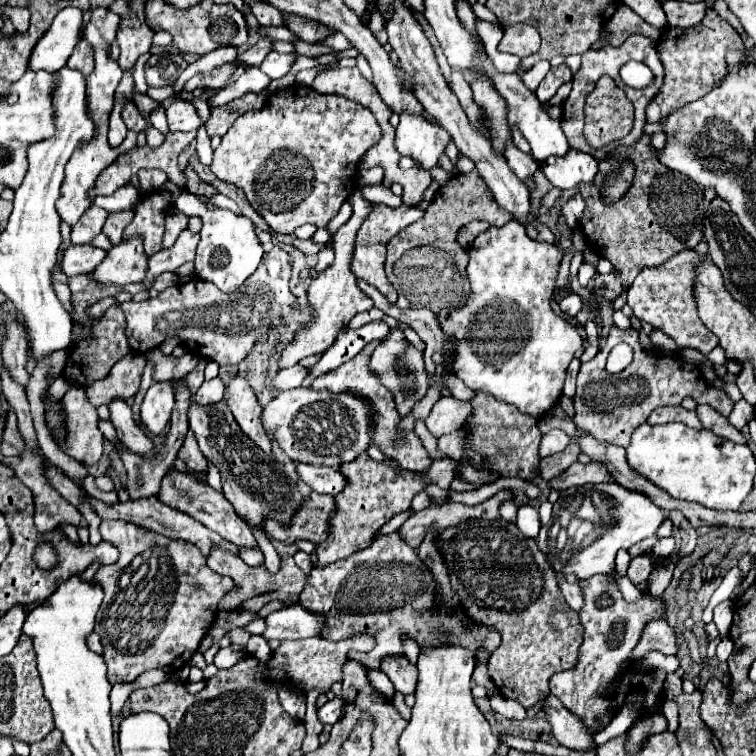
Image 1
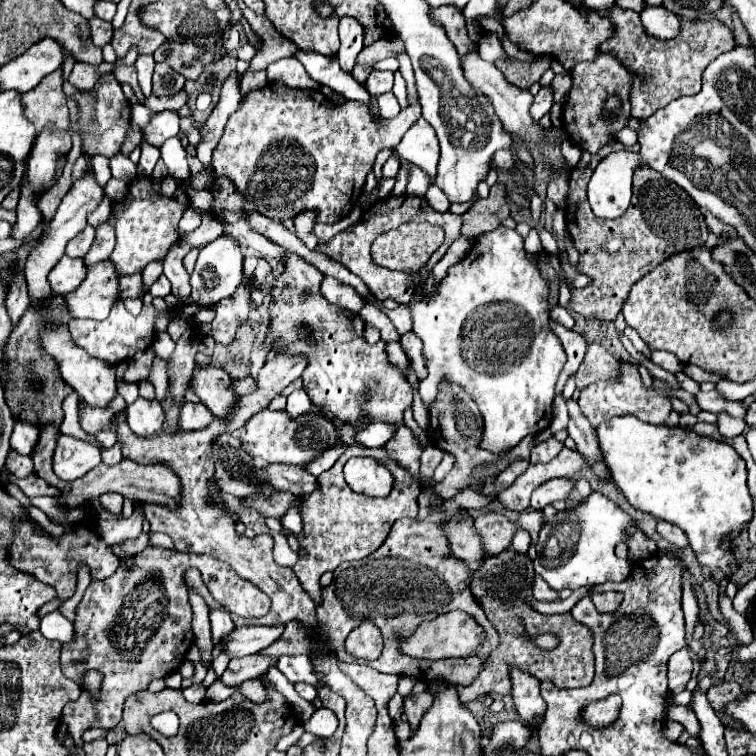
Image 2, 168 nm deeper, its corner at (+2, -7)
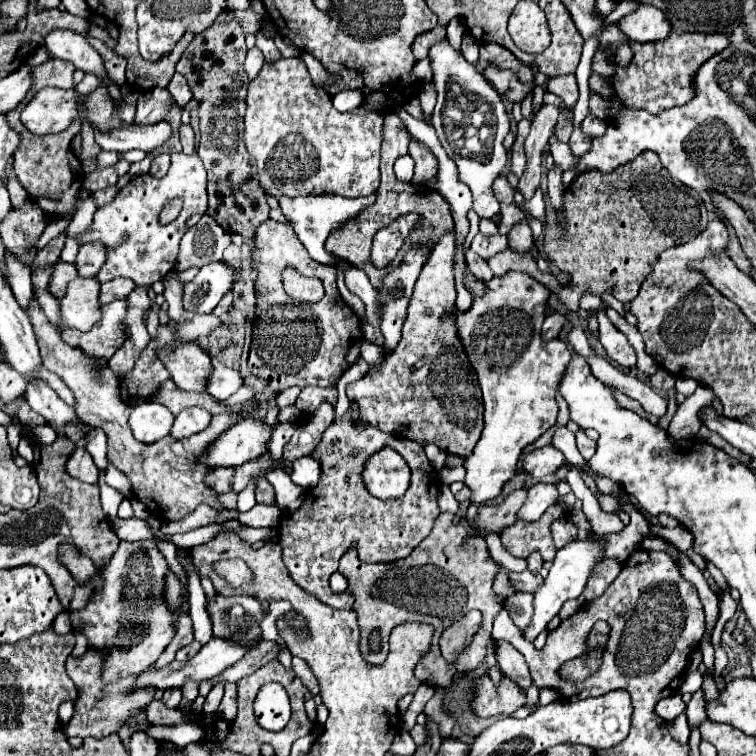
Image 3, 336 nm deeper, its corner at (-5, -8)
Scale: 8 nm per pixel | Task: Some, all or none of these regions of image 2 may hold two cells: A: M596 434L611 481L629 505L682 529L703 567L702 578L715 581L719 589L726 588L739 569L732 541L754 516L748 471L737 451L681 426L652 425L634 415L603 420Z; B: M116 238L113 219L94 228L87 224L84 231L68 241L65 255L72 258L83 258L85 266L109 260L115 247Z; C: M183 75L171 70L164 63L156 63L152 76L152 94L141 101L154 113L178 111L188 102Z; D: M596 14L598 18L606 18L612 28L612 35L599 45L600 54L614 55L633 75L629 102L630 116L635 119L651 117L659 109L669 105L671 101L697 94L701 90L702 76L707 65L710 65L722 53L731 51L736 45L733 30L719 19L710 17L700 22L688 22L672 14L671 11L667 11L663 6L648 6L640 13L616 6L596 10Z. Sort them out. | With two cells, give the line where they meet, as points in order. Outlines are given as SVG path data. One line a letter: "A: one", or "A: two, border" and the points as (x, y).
A: one
B: two, border (96, 228), (94, 238), (82, 257)
C: two, border (182, 90), (167, 95), (152, 94)
D: two, border (639, 13), (639, 24), (650, 36), (660, 41), (673, 38), (679, 32), (682, 20)

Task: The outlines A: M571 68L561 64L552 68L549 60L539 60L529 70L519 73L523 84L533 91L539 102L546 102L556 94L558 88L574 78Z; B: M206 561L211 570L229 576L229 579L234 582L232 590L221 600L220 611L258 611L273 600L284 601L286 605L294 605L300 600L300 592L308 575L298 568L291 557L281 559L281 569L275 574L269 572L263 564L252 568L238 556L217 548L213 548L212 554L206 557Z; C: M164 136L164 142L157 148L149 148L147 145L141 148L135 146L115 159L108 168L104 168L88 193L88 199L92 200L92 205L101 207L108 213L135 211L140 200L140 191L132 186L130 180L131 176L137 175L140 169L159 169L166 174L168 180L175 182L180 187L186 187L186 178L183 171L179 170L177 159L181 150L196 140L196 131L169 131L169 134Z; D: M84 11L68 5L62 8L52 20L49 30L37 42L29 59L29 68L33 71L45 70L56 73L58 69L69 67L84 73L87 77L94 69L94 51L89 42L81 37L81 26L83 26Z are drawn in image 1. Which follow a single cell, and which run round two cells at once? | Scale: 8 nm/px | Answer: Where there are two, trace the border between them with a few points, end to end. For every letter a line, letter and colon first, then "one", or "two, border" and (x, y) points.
A: two, border (551, 67), (541, 79), (534, 91)
B: one
C: two, border (130, 183), (121, 185), (111, 193), (99, 194), (92, 200)
D: two, border (81, 37), (67, 59), (66, 66)

